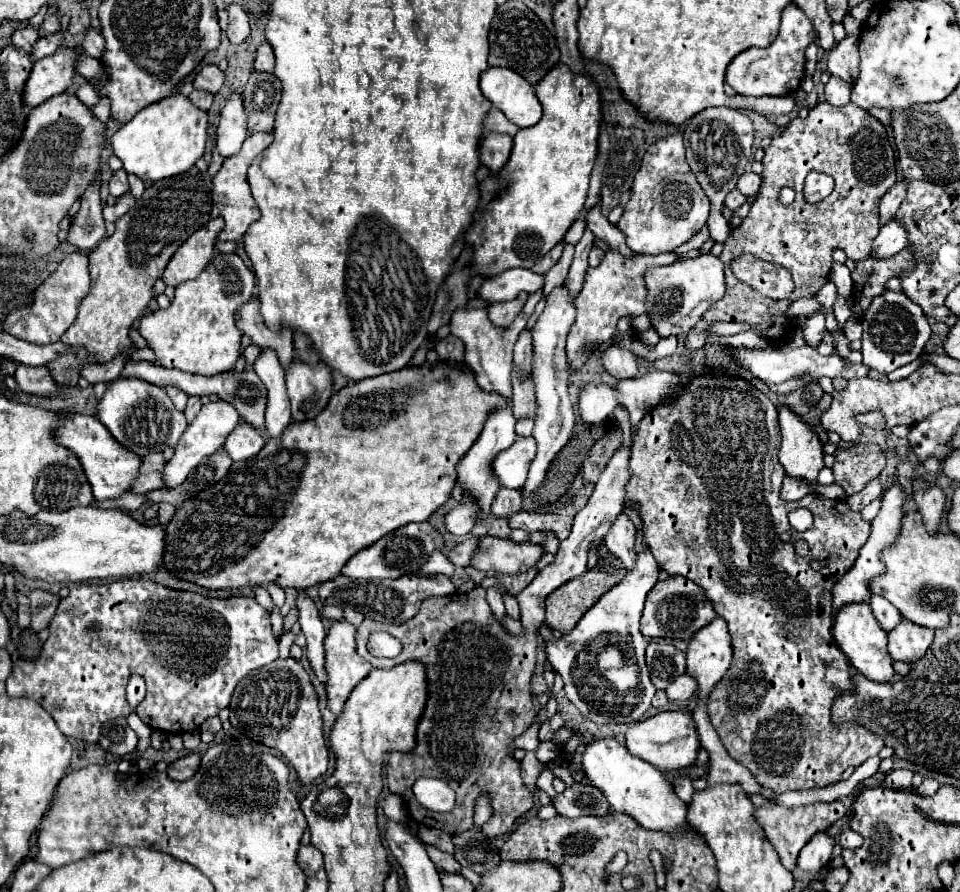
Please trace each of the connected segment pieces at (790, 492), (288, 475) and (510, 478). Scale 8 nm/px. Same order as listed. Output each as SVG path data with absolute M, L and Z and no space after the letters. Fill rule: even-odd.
M785 476L783 488L781 488L781 498L793 502L811 492L815 492L815 488L811 488L811 484L807 484L807 480L791 480L791 476Z
M425 362L423 366L407 366L397 372L389 372L383 376L375 378L365 378L357 382L349 382L345 388L341 388L335 396L331 396L327 408L313 418L313 420L303 420L303 422L291 422L283 436L279 440L267 440L259 456L253 456L251 460L235 462L227 476L219 480L217 484L201 490L195 498L187 500L181 508L175 510L173 520L167 524L167 548L165 548L165 558L163 566L171 570L175 576L195 582L203 588L209 590L219 590L219 588L243 588L243 586L265 586L269 582L277 582L283 588L311 588L317 584L323 584L335 576L341 574L341 568L345 562L355 556L359 550L371 546L385 534L409 524L409 522L427 522L431 514L441 508L453 492L453 486L457 484L457 472L455 466L457 462L465 456L465 452L473 446L473 442L479 438L479 432L483 430L483 424L487 422L487 414L495 412L497 408L507 408L509 400L485 392L479 388L475 374L463 364L463 368L455 368L455 364L439 364L435 362Z
M517 436L515 444L505 452L501 452L493 462L493 472L501 480L501 486L521 490L533 458L535 458L535 438Z

